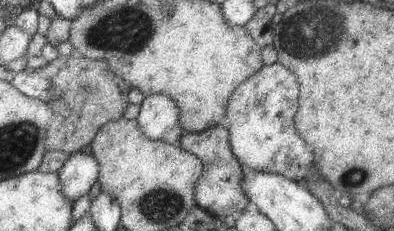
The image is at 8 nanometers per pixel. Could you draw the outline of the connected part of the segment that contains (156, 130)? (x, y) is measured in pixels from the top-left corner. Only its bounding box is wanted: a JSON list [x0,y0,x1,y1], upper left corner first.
[137,94,185,145]

